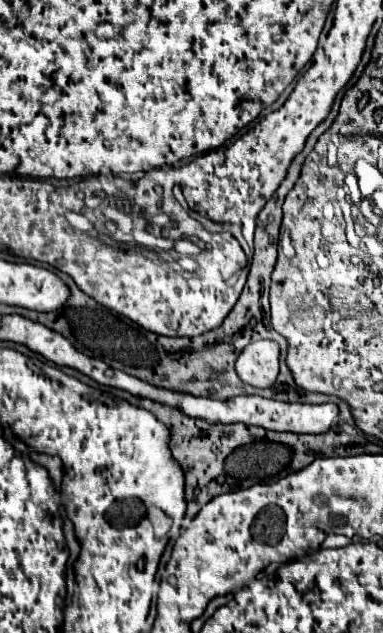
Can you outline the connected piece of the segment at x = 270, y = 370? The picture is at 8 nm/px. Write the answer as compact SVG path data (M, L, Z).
M271 339L249 343L235 363L237 375L243 383L253 387L271 387L279 375L279 345Z

